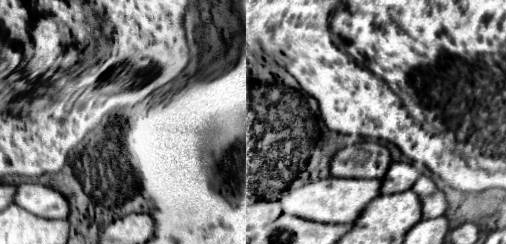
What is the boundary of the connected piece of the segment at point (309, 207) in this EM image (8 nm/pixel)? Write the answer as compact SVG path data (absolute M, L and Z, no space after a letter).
M324 178L310 184L304 184L296 190L286 190L280 196L280 206L284 214L300 216L304 220L319 222L320 224L350 224L364 206L376 198L380 192L380 179L347 179Z

